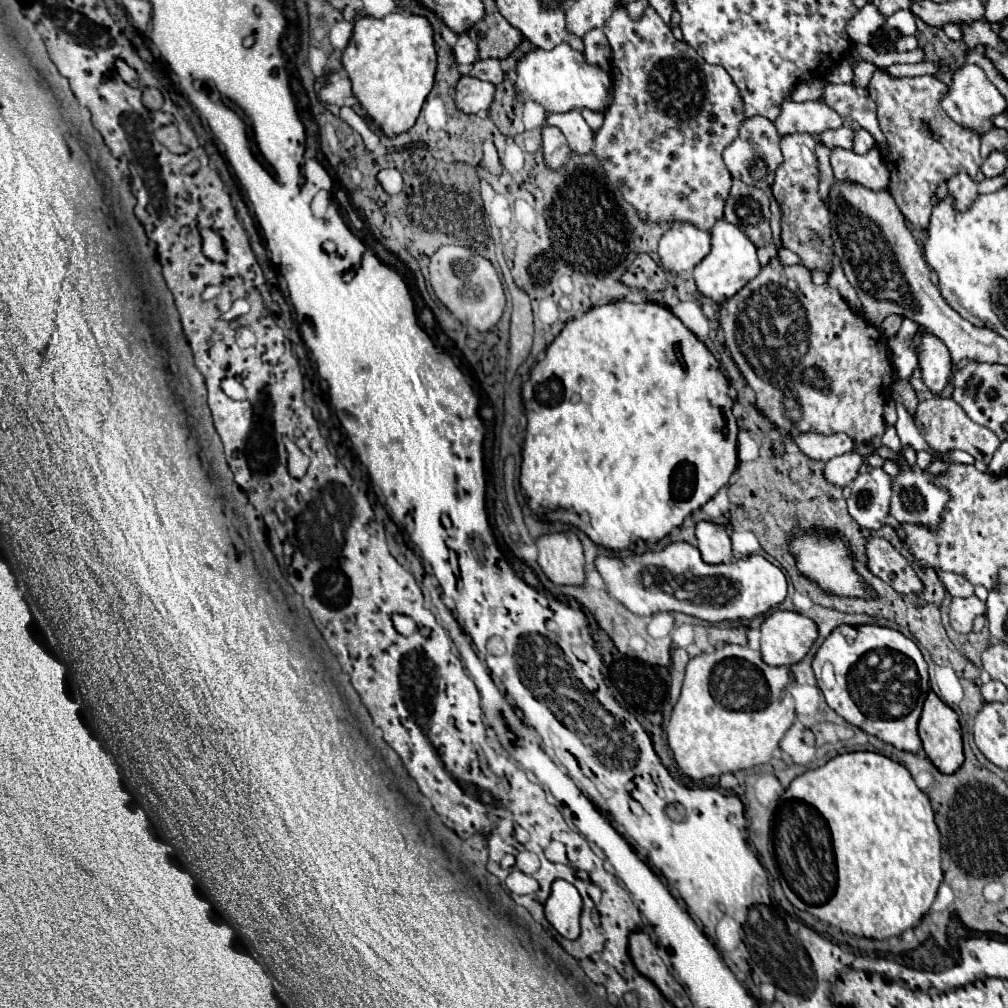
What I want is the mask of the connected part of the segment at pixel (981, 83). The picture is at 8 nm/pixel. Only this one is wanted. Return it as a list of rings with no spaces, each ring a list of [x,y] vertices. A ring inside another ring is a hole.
[[[965,64],[959,70],[953,72],[953,84],[949,86],[949,94],[943,98],[943,108],[945,112],[965,130],[971,130],[979,136],[995,130],[995,124],[991,122],[993,116],[1005,114],[1007,104],[1005,98],[1001,96],[1001,92],[987,80],[985,72],[981,68],[977,68],[975,64]]]

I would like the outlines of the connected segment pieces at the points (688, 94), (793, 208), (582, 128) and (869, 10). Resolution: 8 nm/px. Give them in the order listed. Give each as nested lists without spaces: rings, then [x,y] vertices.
[[[621,4],[615,6],[611,18],[603,24],[603,32],[605,32],[607,40],[609,40],[609,44],[611,44],[611,50],[613,50],[611,74],[613,74],[615,98],[613,98],[613,108],[609,108],[609,112],[605,114],[605,124],[595,134],[595,154],[601,160],[601,166],[605,168],[607,176],[613,180],[613,184],[617,184],[621,188],[625,200],[629,200],[629,204],[633,204],[637,208],[637,212],[645,220],[653,220],[653,222],[691,222],[701,230],[711,230],[715,220],[723,218],[723,206],[725,206],[725,200],[727,200],[727,194],[729,194],[729,184],[731,184],[731,174],[729,174],[721,154],[737,138],[737,128],[745,120],[743,104],[741,104],[741,96],[737,92],[737,86],[733,84],[731,76],[723,68],[709,66],[693,48],[689,48],[681,40],[675,40],[673,34],[671,34],[671,28],[661,20],[661,16],[651,6],[645,8],[645,12],[641,14],[639,20],[631,20],[625,6],[621,6]]]
[[[789,134],[781,138],[783,150],[783,164],[775,172],[775,182],[771,186],[775,200],[781,208],[781,242],[785,248],[793,250],[809,270],[823,270],[829,272],[833,264],[833,244],[831,244],[831,224],[829,224],[829,210],[817,196],[819,184],[819,170],[817,170],[817,156],[815,156],[817,140],[811,134]]]
[[[565,112],[565,114],[549,114],[547,116],[549,126],[557,126],[563,136],[569,142],[569,148],[573,152],[591,152],[593,148],[593,132],[585,124],[581,112]]]
[[[867,4],[857,12],[857,16],[847,24],[847,34],[855,44],[869,44],[869,36],[881,28],[885,22],[885,16],[873,6]]]

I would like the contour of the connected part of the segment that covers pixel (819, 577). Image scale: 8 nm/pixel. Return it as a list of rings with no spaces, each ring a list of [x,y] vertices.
[[[805,534],[801,538],[795,538],[791,542],[791,552],[795,552],[797,556],[797,568],[803,576],[815,580],[823,590],[831,592],[831,594],[839,594],[839,596],[873,596],[871,590],[867,590],[863,586],[863,582],[859,580],[859,576],[855,574],[853,566],[851,566],[851,558],[847,552],[847,546],[841,538],[835,538],[833,542],[827,540],[823,534]]]

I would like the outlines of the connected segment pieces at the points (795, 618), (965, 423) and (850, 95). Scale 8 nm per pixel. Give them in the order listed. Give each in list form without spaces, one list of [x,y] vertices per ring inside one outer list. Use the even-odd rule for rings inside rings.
[[[775,610],[761,624],[761,658],[769,666],[797,664],[813,646],[817,624],[789,610]]]
[[[933,396],[929,400],[919,402],[919,408],[915,412],[915,426],[921,432],[921,436],[927,440],[927,444],[937,452],[957,448],[957,450],[963,450],[963,452],[971,454],[975,460],[981,460],[981,462],[989,464],[993,454],[999,448],[999,438],[989,428],[973,422],[953,398]]]
[[[825,82],[823,100],[845,122],[859,124],[861,128],[865,128],[877,140],[877,144],[885,150],[883,134],[881,134],[877,118],[875,118],[877,104],[871,100],[871,96],[865,88],[855,86],[855,84],[829,84],[829,82]]]

